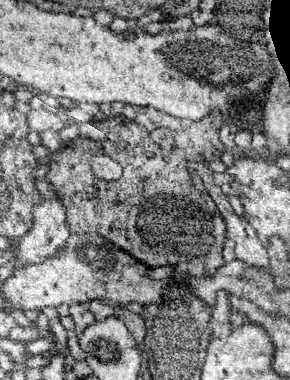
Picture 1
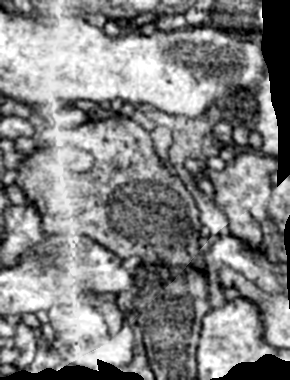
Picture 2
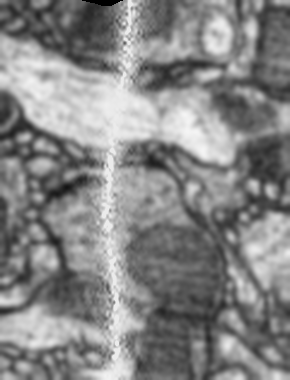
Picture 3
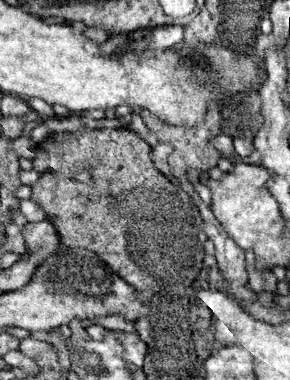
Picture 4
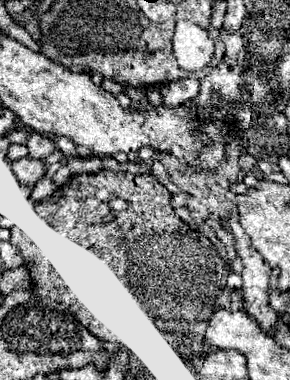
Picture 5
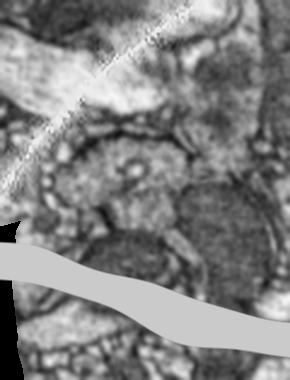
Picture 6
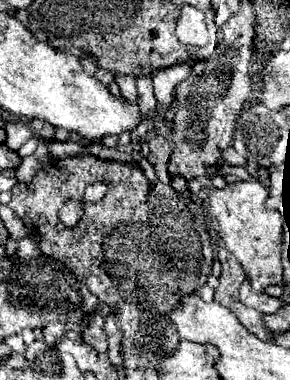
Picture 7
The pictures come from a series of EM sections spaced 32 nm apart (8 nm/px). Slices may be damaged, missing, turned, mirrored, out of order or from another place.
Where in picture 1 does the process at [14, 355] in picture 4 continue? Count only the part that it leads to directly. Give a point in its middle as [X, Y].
[19, 334]

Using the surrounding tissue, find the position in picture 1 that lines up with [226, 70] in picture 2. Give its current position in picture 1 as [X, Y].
[229, 74]

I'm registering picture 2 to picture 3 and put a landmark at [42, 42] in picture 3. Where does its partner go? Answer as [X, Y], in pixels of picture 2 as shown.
[1, 5]

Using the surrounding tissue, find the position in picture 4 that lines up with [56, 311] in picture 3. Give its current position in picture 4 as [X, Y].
[58, 288]

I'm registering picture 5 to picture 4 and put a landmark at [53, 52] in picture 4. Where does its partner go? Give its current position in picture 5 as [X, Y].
[77, 97]

